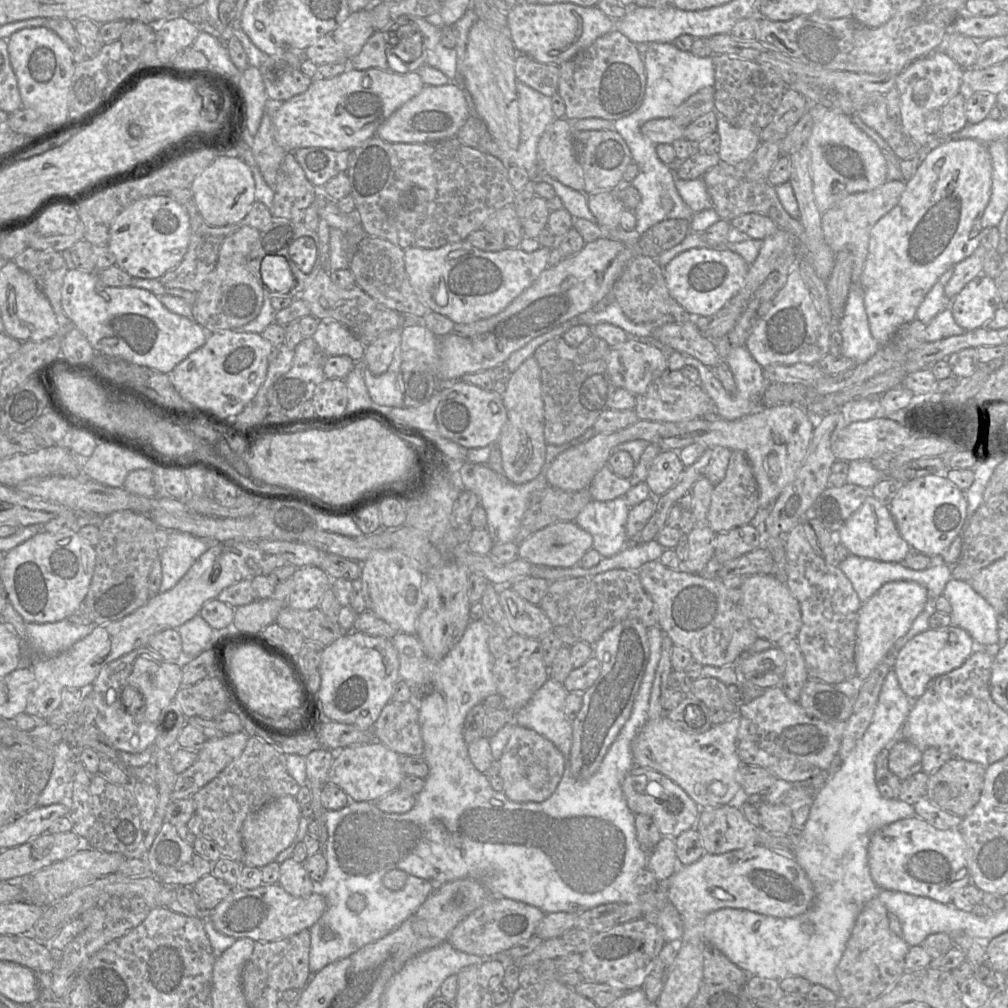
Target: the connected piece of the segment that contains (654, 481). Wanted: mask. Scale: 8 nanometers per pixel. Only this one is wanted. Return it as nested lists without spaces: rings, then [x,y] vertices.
[[[662,449],[654,459],[645,480],[651,495],[660,497],[668,492],[678,482],[685,468],[678,451]]]

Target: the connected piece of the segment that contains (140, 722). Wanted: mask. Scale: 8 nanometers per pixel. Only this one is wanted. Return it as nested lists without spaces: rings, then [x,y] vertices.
[[[142,646],[106,665],[92,683],[97,715],[94,725],[117,751],[142,753],[153,746],[162,710],[182,687],[181,667]]]

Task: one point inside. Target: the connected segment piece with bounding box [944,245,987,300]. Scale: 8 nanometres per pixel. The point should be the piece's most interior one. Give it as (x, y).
(968, 269)

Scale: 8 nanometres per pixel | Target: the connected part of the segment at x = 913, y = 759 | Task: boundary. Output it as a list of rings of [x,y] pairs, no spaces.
[[[904,739],[889,746],[888,768],[901,781],[922,771],[922,751]]]

